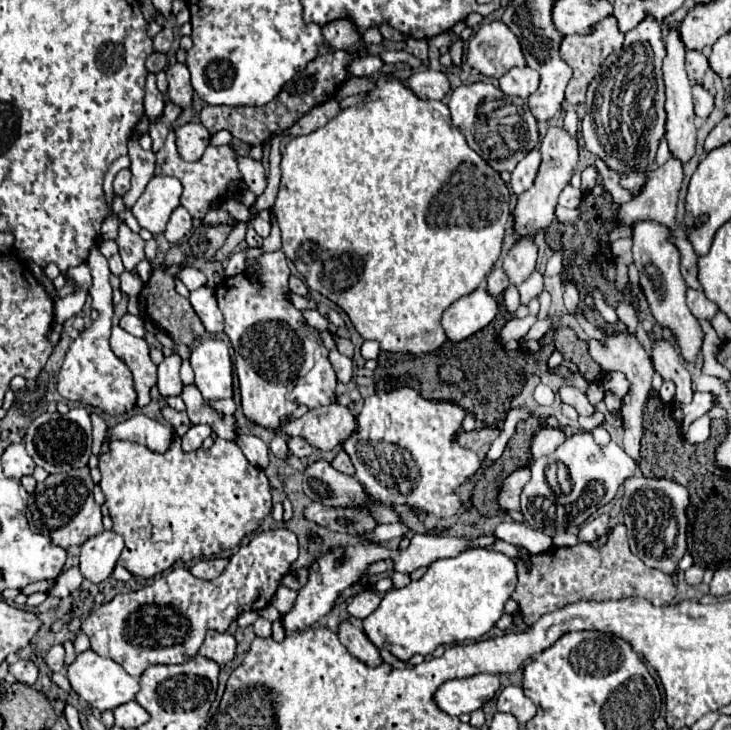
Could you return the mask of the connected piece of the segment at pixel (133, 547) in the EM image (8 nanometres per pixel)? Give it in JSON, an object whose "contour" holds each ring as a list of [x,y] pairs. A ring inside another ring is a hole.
{"contour":[[[175,436],[163,454],[135,442],[115,440],[109,452],[99,456],[99,470],[113,532],[125,540],[119,564],[141,578],[161,574],[177,560],[211,558],[235,548],[271,512],[271,486],[263,470],[251,466],[235,442],[221,438],[215,438],[207,452],[203,448],[183,452],[181,438]],[[153,528],[171,528],[173,540],[153,542]]]}

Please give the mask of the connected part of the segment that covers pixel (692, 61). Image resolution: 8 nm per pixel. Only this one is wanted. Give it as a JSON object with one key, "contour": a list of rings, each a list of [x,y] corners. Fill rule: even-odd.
{"contour":[[[689,50],[687,52],[687,76],[693,84],[703,84],[703,76],[709,70],[709,62],[707,58],[697,52],[697,50]]]}

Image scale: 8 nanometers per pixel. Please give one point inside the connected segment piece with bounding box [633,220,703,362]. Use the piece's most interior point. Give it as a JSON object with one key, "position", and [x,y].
{"position":[657,260]}

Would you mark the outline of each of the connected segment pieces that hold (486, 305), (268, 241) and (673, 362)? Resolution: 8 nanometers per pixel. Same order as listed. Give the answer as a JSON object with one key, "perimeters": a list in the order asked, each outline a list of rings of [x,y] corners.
{"perimeters":[[[[481,286],[475,292],[455,300],[441,316],[441,326],[451,342],[459,342],[485,328],[497,314],[499,306],[493,296]]],[[[271,208],[271,234],[267,238],[263,238],[263,252],[279,250],[279,248],[281,248],[281,232],[279,232],[279,226],[277,226],[277,220],[275,220],[273,208]]],[[[657,340],[657,344],[653,346],[653,352],[651,352],[651,358],[653,358],[653,366],[661,374],[661,378],[671,380],[675,384],[675,400],[689,404],[693,398],[691,376],[685,370],[675,346],[667,340]]]]}

